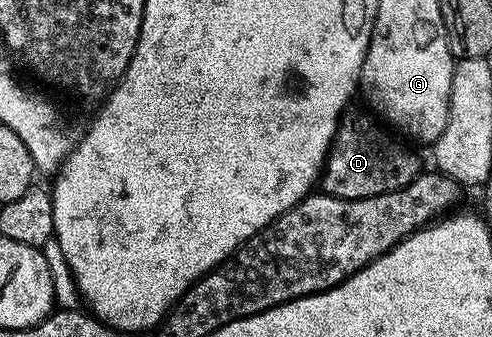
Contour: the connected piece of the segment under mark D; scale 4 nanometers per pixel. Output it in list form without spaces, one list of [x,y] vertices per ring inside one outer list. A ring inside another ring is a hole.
[[[347,110],[338,121],[334,143],[320,176],[321,190],[341,199],[363,199],[411,183],[420,174],[420,167],[417,157],[405,147],[407,144],[393,134],[385,135],[383,124],[373,114],[354,110]]]

